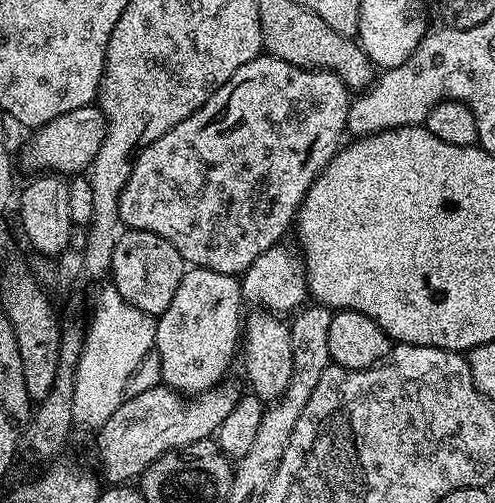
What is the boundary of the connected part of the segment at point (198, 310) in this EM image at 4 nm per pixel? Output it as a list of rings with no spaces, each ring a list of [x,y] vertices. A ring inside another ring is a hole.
[[[200,266],[194,268],[184,269],[183,279],[181,284],[177,287],[177,293],[173,296],[169,308],[165,308],[165,312],[158,315],[157,321],[153,326],[153,350],[159,356],[159,376],[162,385],[171,387],[172,390],[179,391],[184,396],[194,396],[197,394],[204,394],[205,391],[211,390],[212,387],[220,385],[224,381],[223,378],[227,374],[227,369],[231,366],[231,361],[234,360],[235,354],[237,358],[237,351],[241,346],[241,314],[239,318],[239,309],[245,306],[245,299],[241,289],[241,282],[234,274],[222,274],[221,272],[213,272],[209,268],[201,268]]]

